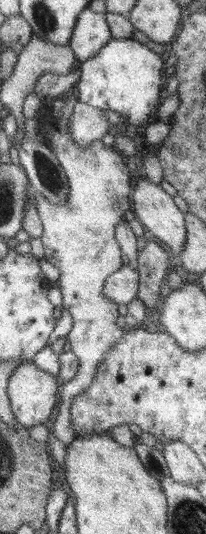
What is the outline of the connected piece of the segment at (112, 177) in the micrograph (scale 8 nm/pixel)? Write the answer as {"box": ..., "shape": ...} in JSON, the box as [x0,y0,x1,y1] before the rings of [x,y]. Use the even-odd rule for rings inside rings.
{"box":[36,85,133,447],"shape":[[[76,85],[71,87],[64,94],[58,96],[63,97],[64,107],[58,112],[58,116],[54,116],[54,112],[50,108],[42,110],[41,122],[50,124],[46,130],[47,137],[50,141],[49,149],[57,157],[62,170],[67,175],[68,180],[68,199],[64,205],[54,205],[37,195],[36,200],[37,213],[43,224],[43,233],[41,236],[44,247],[44,259],[54,265],[60,271],[59,286],[63,296],[63,308],[67,308],[72,315],[73,325],[71,331],[67,334],[67,341],[70,343],[70,350],[78,357],[79,369],[76,376],[71,381],[62,382],[60,387],[60,408],[58,408],[58,416],[53,423],[54,436],[62,444],[67,447],[77,436],[77,430],[71,419],[70,407],[74,403],[74,399],[79,394],[82,394],[93,381],[94,375],[98,370],[99,364],[109,354],[109,350],[118,342],[118,339],[125,333],[125,329],[121,329],[116,325],[118,318],[118,304],[113,300],[106,298],[103,295],[103,288],[106,279],[114,272],[122,267],[122,250],[116,238],[114,230],[116,226],[125,220],[124,212],[130,208],[130,194],[133,192],[130,189],[129,170],[122,158],[113,147],[107,148],[101,142],[93,142],[88,148],[80,148],[78,144],[74,144],[74,139],[68,132],[68,121],[74,105],[79,101],[79,90]]]}

